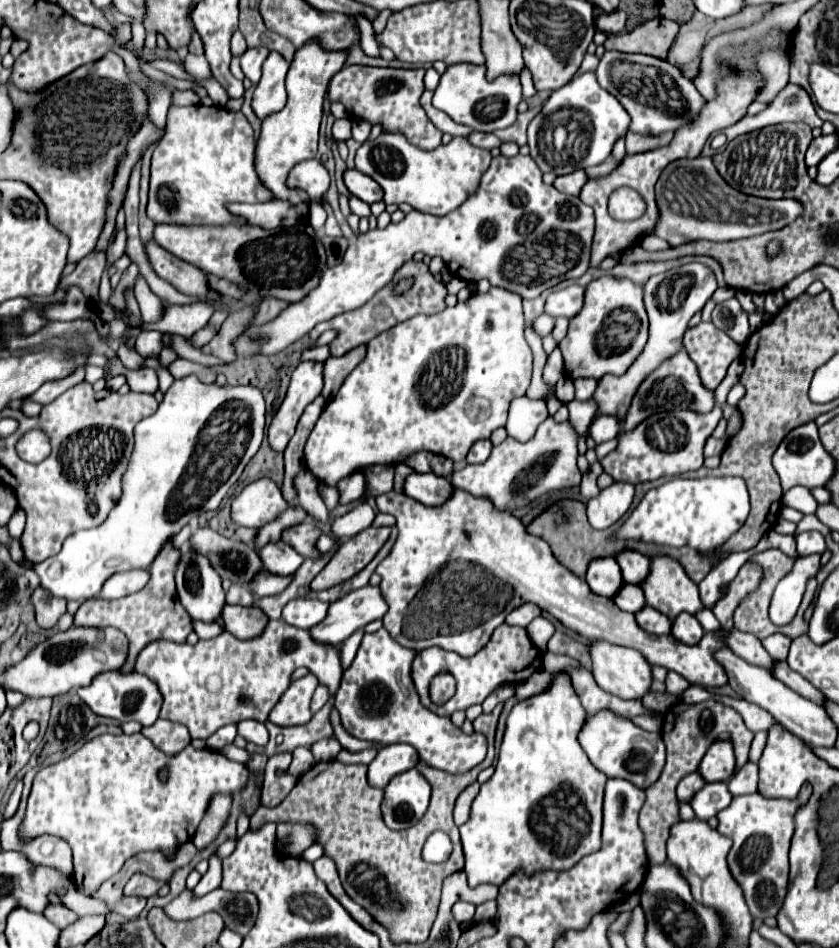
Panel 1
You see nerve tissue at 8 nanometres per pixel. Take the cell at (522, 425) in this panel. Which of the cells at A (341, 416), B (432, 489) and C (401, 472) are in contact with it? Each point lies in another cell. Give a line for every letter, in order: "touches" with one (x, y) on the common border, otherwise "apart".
A: touches (509, 406)
B: apart
C: apart

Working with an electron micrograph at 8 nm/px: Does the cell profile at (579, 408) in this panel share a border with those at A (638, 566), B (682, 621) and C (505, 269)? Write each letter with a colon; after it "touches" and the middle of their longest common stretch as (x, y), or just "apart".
A: apart
B: apart
C: apart

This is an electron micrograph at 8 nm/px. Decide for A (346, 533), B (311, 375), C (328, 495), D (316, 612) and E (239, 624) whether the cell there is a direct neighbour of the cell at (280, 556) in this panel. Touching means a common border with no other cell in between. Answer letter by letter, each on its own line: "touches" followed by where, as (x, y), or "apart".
A: apart
B: apart
C: apart
D: apart
E: apart

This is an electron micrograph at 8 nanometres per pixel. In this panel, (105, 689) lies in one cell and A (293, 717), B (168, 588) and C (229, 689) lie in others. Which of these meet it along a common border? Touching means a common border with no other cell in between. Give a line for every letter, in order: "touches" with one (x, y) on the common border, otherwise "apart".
A: apart
B: touches (125, 673)
C: touches (156, 686)

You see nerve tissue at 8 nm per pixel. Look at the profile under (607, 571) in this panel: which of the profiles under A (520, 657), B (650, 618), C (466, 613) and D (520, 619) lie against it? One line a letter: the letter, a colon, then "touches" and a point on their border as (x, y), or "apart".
A: apart
B: apart
C: touches (595, 592)
D: apart

